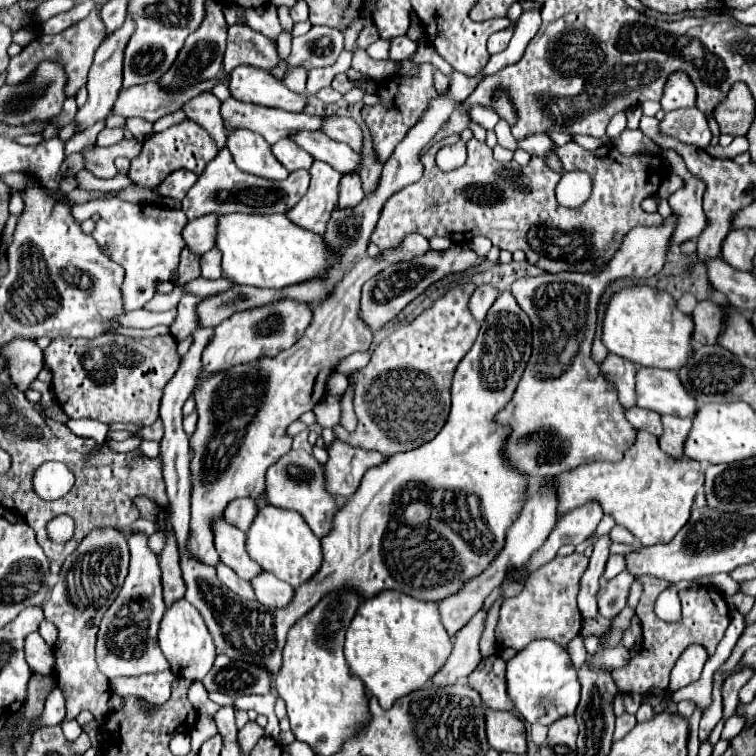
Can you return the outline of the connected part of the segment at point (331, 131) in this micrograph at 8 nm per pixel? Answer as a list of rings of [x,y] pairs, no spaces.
[[[324,115],[322,117],[322,131],[336,139],[336,141],[342,141],[346,145],[350,145],[356,153],[360,151],[362,147],[362,131],[358,127],[358,123],[350,117],[342,117],[342,115]]]

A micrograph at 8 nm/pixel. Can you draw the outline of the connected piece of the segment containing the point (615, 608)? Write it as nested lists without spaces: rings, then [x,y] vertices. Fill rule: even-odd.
[[[622,571],[614,579],[602,583],[602,587],[598,591],[598,609],[600,609],[602,617],[614,619],[626,607],[626,599],[628,599],[632,581],[634,581],[634,577],[626,571]]]

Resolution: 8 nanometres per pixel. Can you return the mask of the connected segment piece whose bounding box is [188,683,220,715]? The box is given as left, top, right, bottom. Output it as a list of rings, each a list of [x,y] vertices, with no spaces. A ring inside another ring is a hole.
[[[194,683],[194,687],[188,691],[188,699],[192,701],[194,709],[196,709],[200,715],[214,715],[214,713],[220,709],[220,705],[212,703],[212,701],[208,699],[208,693],[206,693],[206,689],[204,689],[202,683]]]

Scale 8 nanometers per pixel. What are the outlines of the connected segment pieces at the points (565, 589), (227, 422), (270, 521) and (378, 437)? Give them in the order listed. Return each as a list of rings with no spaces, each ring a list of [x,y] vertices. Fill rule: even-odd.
[[[572,553],[568,557],[554,557],[548,565],[530,573],[524,581],[524,589],[502,601],[500,619],[496,625],[496,643],[500,647],[512,647],[516,651],[528,647],[536,639],[550,639],[568,649],[568,643],[580,633],[580,611],[576,607],[578,583],[588,567],[588,557]]]
[[[418,233],[406,235],[398,247],[380,251],[376,257],[364,255],[358,259],[348,275],[336,285],[330,297],[312,309],[312,323],[302,339],[278,357],[262,357],[252,365],[240,365],[228,373],[218,373],[200,385],[194,393],[198,427],[190,437],[192,447],[192,539],[190,549],[208,565],[216,565],[218,553],[212,541],[212,517],[220,517],[226,505],[238,497],[256,499],[264,491],[264,473],[268,465],[276,463],[292,443],[284,437],[286,427],[302,413],[310,411],[326,391],[326,379],[336,365],[354,351],[368,351],[372,331],[360,319],[360,287],[368,277],[374,277],[396,261],[410,261],[412,257],[430,249],[428,239]]]
[[[264,505],[258,509],[246,533],[246,551],[264,571],[274,573],[278,579],[290,583],[294,589],[308,581],[322,563],[320,539],[308,529],[300,513],[274,505]]]
[[[458,285],[448,291],[412,323],[390,333],[376,347],[366,367],[350,373],[358,431],[348,433],[342,425],[336,425],[334,433],[340,441],[392,455],[416,449],[436,437],[450,411],[452,375],[480,329],[480,323],[468,313],[468,299],[474,289],[474,285]]]

